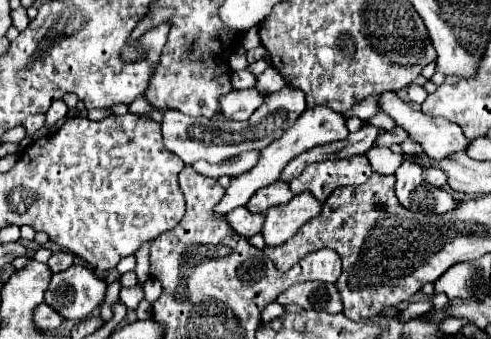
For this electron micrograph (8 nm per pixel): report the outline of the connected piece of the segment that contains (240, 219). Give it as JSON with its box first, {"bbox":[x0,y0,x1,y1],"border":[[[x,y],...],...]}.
{"bbox":[225,206,263,238],"border":[[[241,206],[241,208],[231,210],[229,214],[225,214],[225,220],[227,220],[227,224],[233,232],[237,232],[239,236],[249,238],[249,236],[259,234],[263,214],[251,214],[249,210],[245,210],[245,206]]]}

